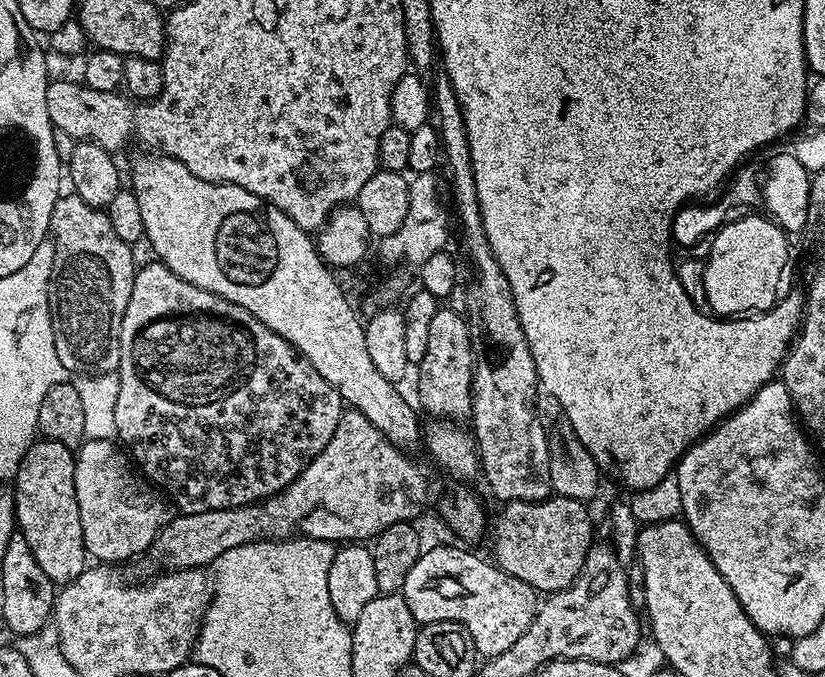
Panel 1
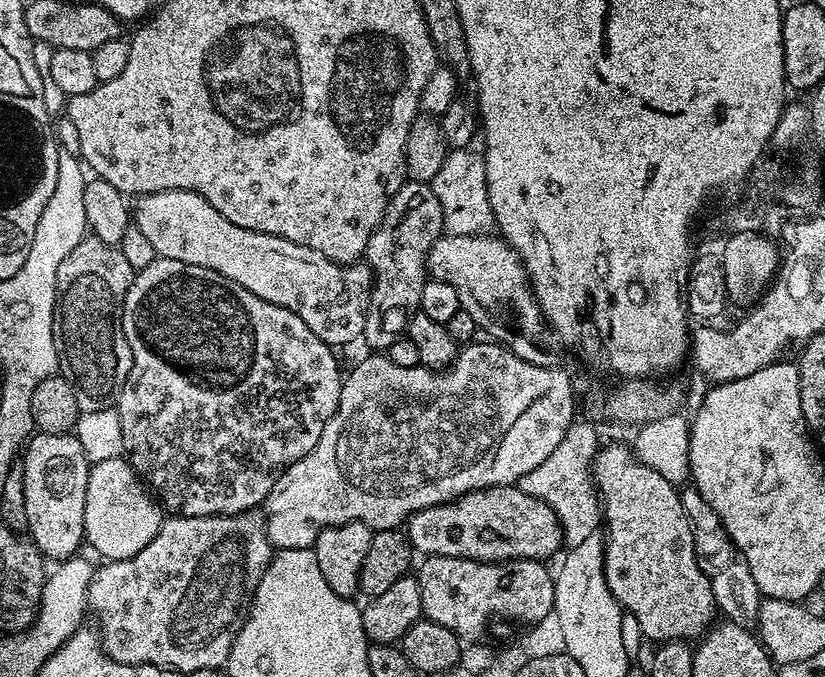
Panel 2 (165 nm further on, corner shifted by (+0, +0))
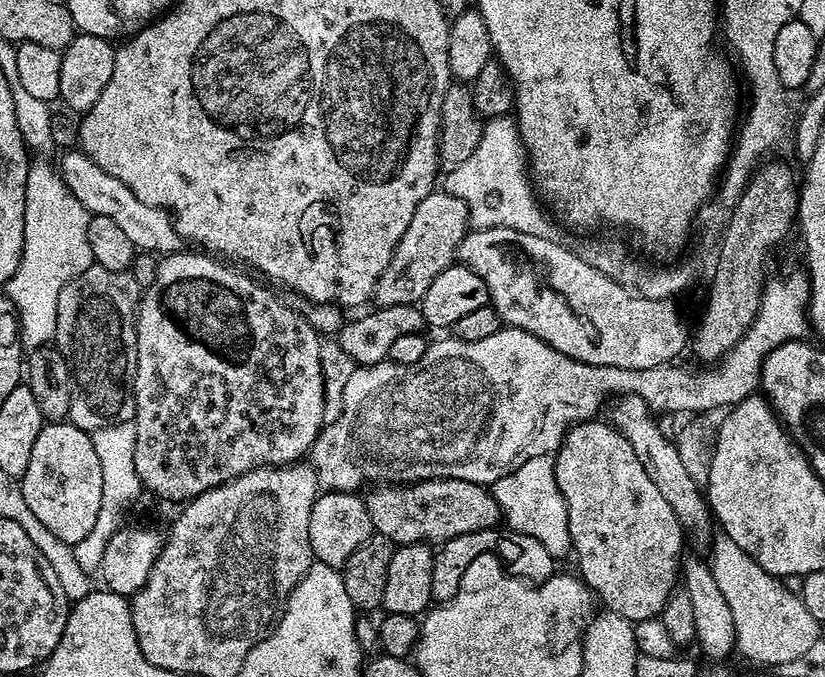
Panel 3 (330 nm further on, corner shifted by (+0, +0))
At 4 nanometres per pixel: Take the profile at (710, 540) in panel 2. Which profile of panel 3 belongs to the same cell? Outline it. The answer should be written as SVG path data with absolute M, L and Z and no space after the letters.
M628 395L619 397L612 403L614 404L610 410L610 417L608 417L609 423L630 442L634 454L645 467L646 474L654 482L654 486L661 491L662 498L669 503L680 524L686 528L696 526L694 536L697 542L707 545L712 538L712 533L710 534L710 526L712 527L711 509L708 507L707 497L701 485L698 485L688 474L688 470L682 463L673 439L666 438L660 430L654 420L656 419L655 415L644 399L638 398L637 395Z

